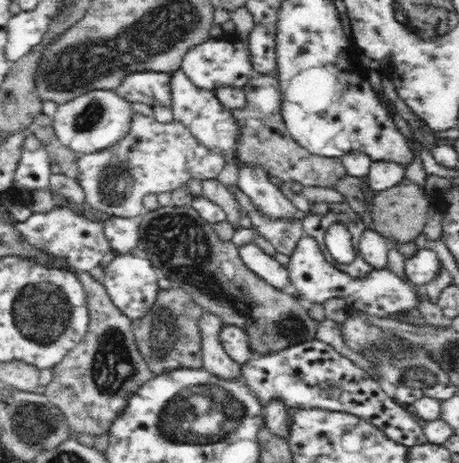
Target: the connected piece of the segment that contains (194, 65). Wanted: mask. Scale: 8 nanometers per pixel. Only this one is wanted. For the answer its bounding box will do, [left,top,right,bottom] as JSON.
[181,38,262,93]

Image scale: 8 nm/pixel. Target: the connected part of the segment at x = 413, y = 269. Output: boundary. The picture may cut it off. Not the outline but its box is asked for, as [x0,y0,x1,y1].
[404,248,440,287]

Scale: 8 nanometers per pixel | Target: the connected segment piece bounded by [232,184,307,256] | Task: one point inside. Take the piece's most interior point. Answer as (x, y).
(283, 233)

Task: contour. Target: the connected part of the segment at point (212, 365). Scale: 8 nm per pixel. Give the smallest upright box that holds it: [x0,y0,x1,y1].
[200,312,244,378]

